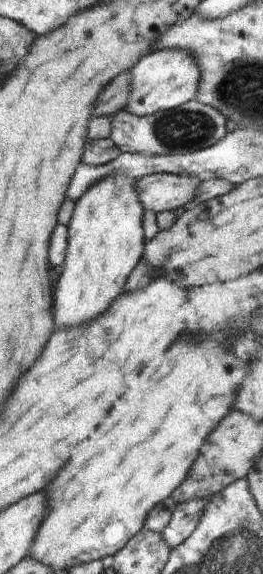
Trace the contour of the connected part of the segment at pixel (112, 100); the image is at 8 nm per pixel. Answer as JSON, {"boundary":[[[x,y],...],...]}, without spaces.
{"boundary":[[[121,72],[114,77],[99,94],[92,115],[112,116],[125,110],[129,99],[131,80],[130,72]]]}

